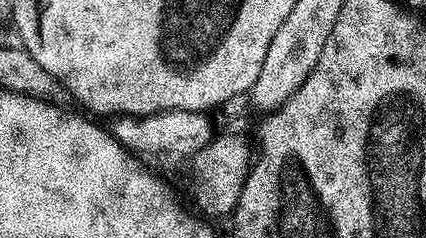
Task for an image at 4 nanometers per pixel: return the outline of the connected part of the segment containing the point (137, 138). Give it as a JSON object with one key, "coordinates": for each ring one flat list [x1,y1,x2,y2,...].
{"coordinates":[[170,110,169,112,155,112,149,116,121,116,110,125,110,132,125,152,132,153,141,165,152,164,180,164,191,161,192,156,198,154,214,137,209,117,202,112,190,110]]}

